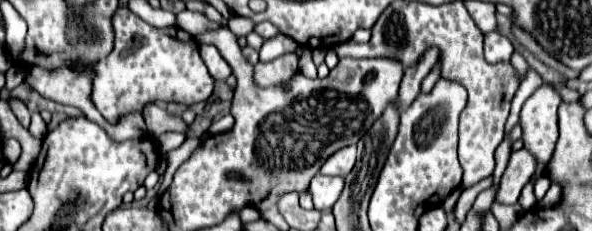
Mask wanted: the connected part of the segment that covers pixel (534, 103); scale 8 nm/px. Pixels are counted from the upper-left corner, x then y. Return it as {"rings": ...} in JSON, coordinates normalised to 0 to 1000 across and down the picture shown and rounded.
{"rings":[[[914,368],[880,472],[880,550],[887,636],[910,688],[914,740],[927,706],[941,619],[941,472],[951,446],[948,403],[931,368]]]}

